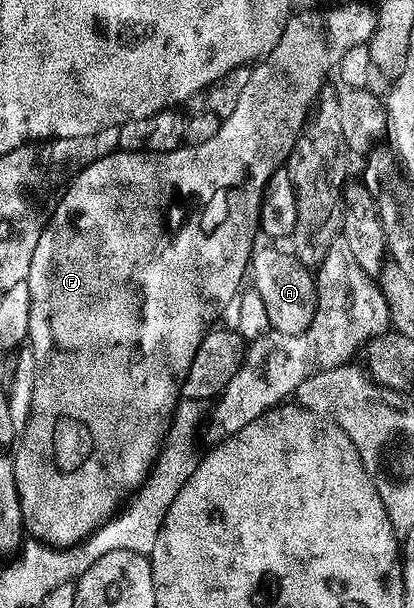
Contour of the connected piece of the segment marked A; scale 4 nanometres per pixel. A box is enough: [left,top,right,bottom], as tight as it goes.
[249,241,318,335]

